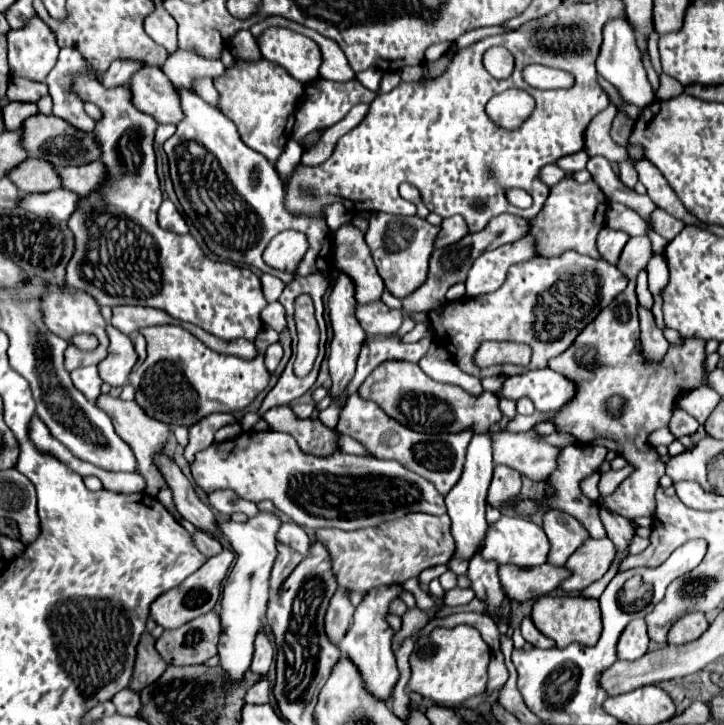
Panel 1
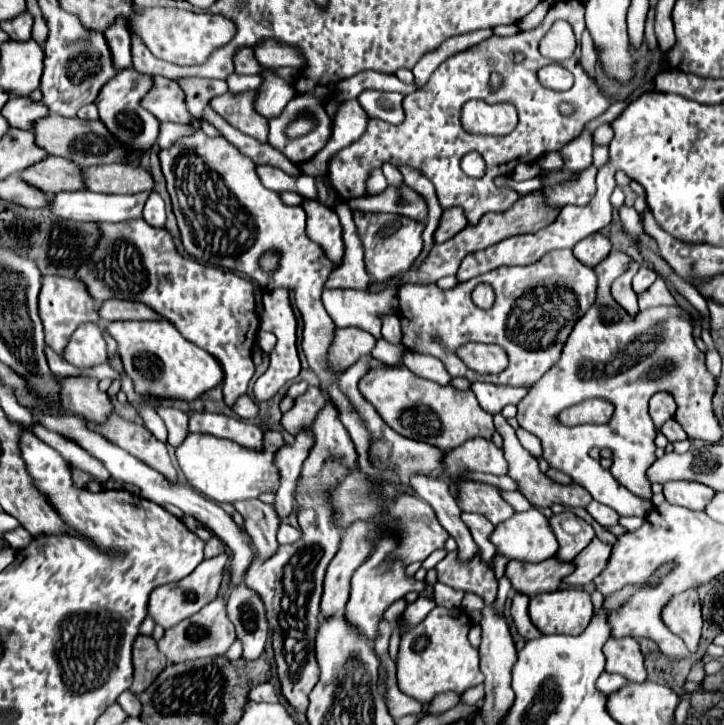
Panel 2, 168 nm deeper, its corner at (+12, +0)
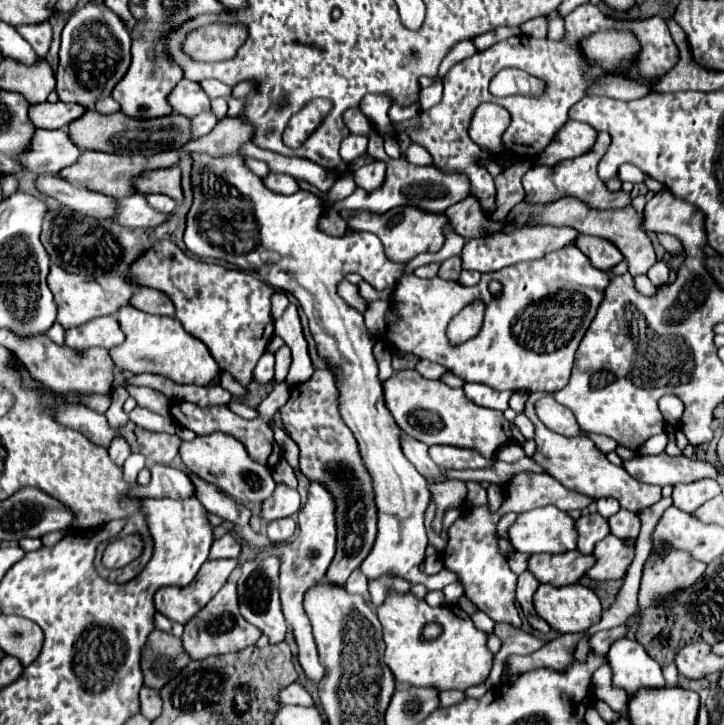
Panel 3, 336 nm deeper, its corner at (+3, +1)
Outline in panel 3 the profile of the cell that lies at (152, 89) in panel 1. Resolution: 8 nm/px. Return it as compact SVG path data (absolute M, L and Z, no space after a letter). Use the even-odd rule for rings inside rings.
M181 79L177 83L177 87L169 95L169 103L173 111L187 117L195 117L197 113L211 109L211 99L207 97L207 93L199 83L193 83L189 79Z

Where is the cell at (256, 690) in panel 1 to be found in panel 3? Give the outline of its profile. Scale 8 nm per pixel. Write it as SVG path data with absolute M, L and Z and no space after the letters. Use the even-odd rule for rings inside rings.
M299 683L289 685L287 689L281 691L279 695L281 703L289 703L289 705L303 705L303 707L313 707L313 697L309 695L309 691L305 687L301 687Z

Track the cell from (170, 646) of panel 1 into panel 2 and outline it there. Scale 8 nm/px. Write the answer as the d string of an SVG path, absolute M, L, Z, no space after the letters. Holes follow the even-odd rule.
M216 598L210 604L206 604L198 614L168 628L164 636L158 640L158 650L166 656L170 664L178 664L206 656L220 656L230 648L234 640L236 640L236 632L234 632L234 624L226 616L226 604L222 598Z

